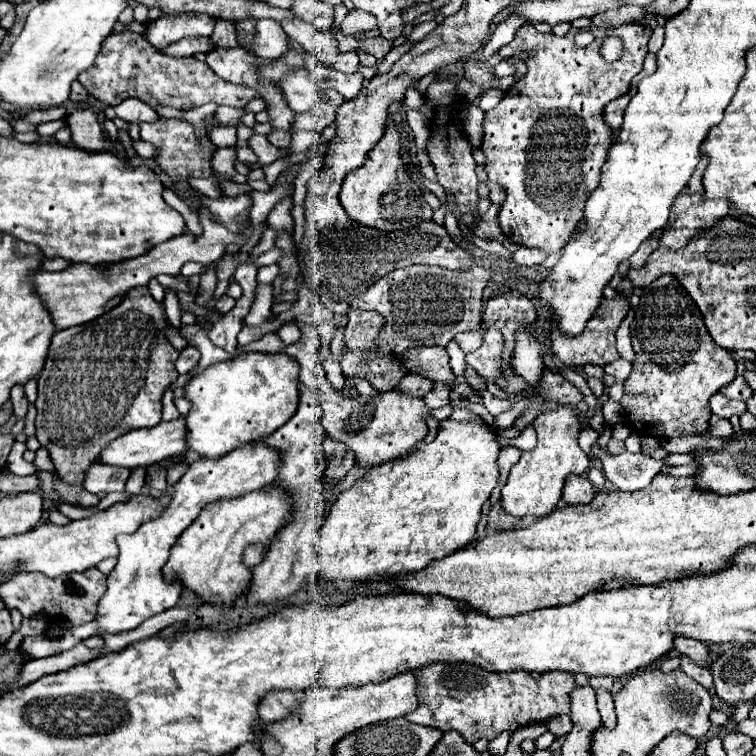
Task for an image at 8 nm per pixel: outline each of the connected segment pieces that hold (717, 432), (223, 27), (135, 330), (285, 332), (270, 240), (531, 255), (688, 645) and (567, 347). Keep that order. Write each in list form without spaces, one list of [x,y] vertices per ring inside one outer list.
[[[711,416],[709,424],[708,436],[724,437],[732,436],[734,433],[733,426],[728,419]]]
[[[216,20],[216,28],[214,28],[214,34],[210,36],[212,44],[216,48],[236,48],[238,46],[238,40],[236,40],[236,32],[234,32],[234,24],[232,22],[226,22],[226,20]]]
[[[147,286],[134,288],[128,296],[108,314],[94,322],[58,330],[52,338],[46,364],[38,376],[38,400],[36,400],[36,438],[50,452],[56,472],[66,484],[82,484],[84,470],[96,462],[96,456],[106,444],[128,430],[152,428],[162,420],[162,394],[178,378],[174,362],[178,350],[166,340],[164,328],[168,320],[164,308],[154,302]]]
[[[284,324],[284,326],[278,330],[278,336],[280,336],[280,340],[284,342],[284,346],[290,346],[290,344],[294,344],[294,342],[302,336],[302,332],[300,332],[300,328],[298,328],[296,324]]]
[[[266,228],[266,232],[264,232],[264,236],[262,236],[262,240],[260,240],[260,244],[252,250],[252,254],[262,254],[262,252],[270,250],[270,248],[274,246],[274,238],[276,238],[276,232],[274,232],[272,228]]]
[[[518,248],[514,254],[512,254],[512,262],[518,264],[518,266],[524,266],[524,268],[530,268],[530,266],[536,266],[540,262],[546,260],[546,254],[536,250],[536,248]]]
[[[676,638],[676,644],[674,648],[692,658],[698,666],[704,666],[704,668],[710,668],[712,666],[712,660],[710,660],[710,648],[706,644],[702,644],[700,640],[692,640],[692,638]]]
[[[604,298],[596,316],[592,316],[592,320],[588,322],[586,332],[582,332],[580,336],[568,338],[568,336],[560,336],[560,332],[552,332],[552,352],[558,360],[562,360],[568,368],[582,368],[584,364],[596,364],[596,366],[606,366],[614,360],[618,360],[618,352],[616,352],[616,330],[622,324],[622,320],[628,314],[628,302],[624,298],[618,300],[608,300]]]

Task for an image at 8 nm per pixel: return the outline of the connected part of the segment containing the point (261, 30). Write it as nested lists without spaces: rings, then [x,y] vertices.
[[[272,18],[258,20],[258,28],[256,28],[256,38],[254,40],[256,40],[256,50],[260,54],[266,54],[266,56],[280,56],[290,46],[282,26],[276,20],[272,20]]]

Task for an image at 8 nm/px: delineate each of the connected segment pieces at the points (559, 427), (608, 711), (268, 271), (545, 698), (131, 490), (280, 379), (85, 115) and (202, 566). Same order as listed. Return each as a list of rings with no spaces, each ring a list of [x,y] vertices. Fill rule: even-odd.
[[[558,406],[556,410],[542,412],[534,420],[534,428],[538,432],[538,444],[528,454],[522,454],[520,460],[512,466],[506,486],[502,488],[502,510],[510,516],[544,516],[550,514],[558,500],[562,498],[564,480],[570,474],[584,474],[590,466],[586,452],[578,446],[578,434],[582,430],[578,414],[570,406]]]
[[[598,688],[596,698],[598,698],[598,710],[600,710],[600,716],[602,716],[602,722],[608,724],[608,728],[610,728],[614,724],[614,720],[616,720],[612,694],[608,690],[604,690],[604,688]]]
[[[276,264],[260,267],[258,269],[257,282],[258,283],[273,282],[278,274],[279,267]]]
[[[430,664],[413,673],[417,680],[418,707],[406,718],[444,732],[458,730],[468,744],[480,738],[492,740],[502,732],[514,732],[568,714],[568,692],[576,686],[570,672],[544,672],[540,680],[534,680],[524,670],[488,672],[472,664]]]
[[[136,468],[136,470],[132,470],[132,474],[130,474],[124,490],[128,494],[140,494],[142,486],[144,486],[144,470],[142,468]]]
[[[250,352],[250,354],[240,354],[240,356],[236,356],[234,360],[226,360],[226,362],[218,362],[218,364],[208,366],[206,370],[202,370],[198,376],[194,376],[194,378],[184,386],[184,398],[192,404],[190,412],[186,414],[186,442],[188,442],[188,446],[184,448],[182,454],[176,454],[176,456],[172,456],[172,458],[166,458],[164,462],[158,462],[158,464],[162,464],[162,466],[168,468],[168,466],[174,464],[174,462],[194,462],[196,458],[218,460],[218,458],[226,456],[228,452],[232,452],[232,448],[238,448],[240,444],[254,444],[254,442],[258,442],[258,440],[264,440],[264,438],[270,436],[274,430],[278,430],[286,420],[290,420],[292,414],[296,412],[296,408],[298,408],[298,376],[300,376],[300,364],[298,364],[294,358],[290,358],[288,354],[260,354],[260,352]]]
[[[72,112],[68,116],[68,126],[76,146],[86,150],[104,150],[108,138],[102,136],[102,128],[98,128],[98,118],[94,112]]]
[[[272,484],[270,492],[250,492],[248,496],[242,496],[240,500],[222,500],[220,504],[210,504],[208,508],[204,508],[204,512],[194,520],[194,524],[182,532],[182,536],[178,538],[176,546],[170,552],[170,560],[164,566],[164,576],[168,580],[180,578],[180,582],[194,590],[196,594],[202,596],[204,602],[208,604],[232,604],[236,602],[242,592],[246,590],[252,572],[244,566],[242,562],[242,552],[248,544],[256,544],[262,542],[264,546],[270,546],[272,536],[280,530],[280,526],[284,526],[290,518],[290,496],[280,490],[276,484]]]

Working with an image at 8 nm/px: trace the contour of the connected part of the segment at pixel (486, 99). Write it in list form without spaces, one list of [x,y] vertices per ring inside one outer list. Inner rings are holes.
[[[486,90],[486,92],[482,94],[478,106],[480,106],[482,112],[488,112],[488,110],[494,108],[502,98],[504,98],[504,92],[502,92],[502,90]]]

